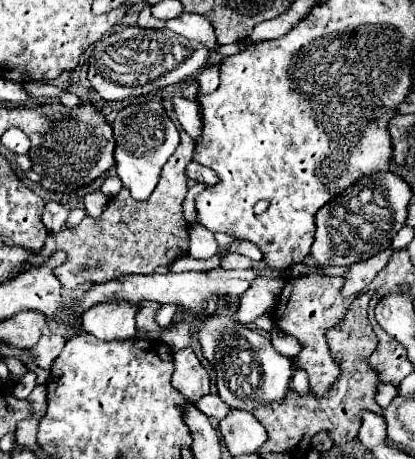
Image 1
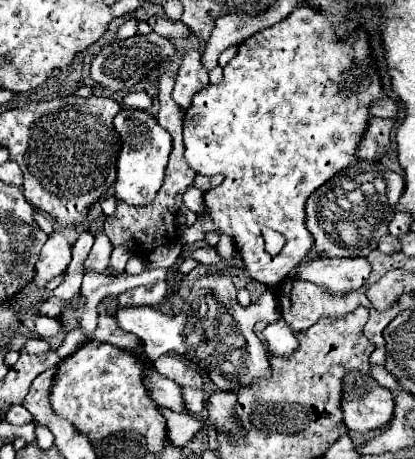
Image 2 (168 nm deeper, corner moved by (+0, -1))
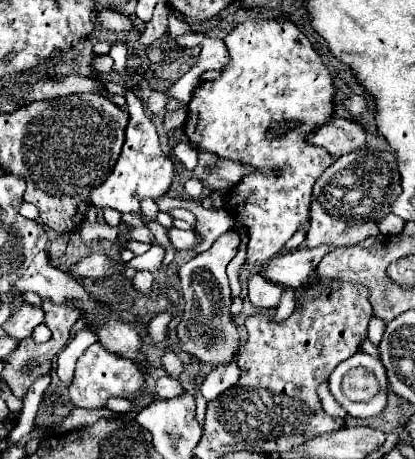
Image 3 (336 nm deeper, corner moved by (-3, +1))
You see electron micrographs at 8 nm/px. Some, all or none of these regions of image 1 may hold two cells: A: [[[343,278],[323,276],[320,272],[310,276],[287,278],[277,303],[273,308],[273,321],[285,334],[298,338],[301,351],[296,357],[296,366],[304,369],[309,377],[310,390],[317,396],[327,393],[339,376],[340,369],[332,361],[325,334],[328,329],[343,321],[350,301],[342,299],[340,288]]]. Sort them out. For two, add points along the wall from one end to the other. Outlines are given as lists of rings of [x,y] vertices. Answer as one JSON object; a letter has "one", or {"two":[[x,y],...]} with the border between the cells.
{"A":"one"}

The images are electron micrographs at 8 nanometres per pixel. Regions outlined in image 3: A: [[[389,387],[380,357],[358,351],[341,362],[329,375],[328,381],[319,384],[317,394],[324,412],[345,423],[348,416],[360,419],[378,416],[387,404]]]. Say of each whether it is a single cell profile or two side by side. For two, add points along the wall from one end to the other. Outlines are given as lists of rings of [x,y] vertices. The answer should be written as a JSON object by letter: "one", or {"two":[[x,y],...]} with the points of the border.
{"A":{"two":[[328,381],[330,393],[348,415]]}}

